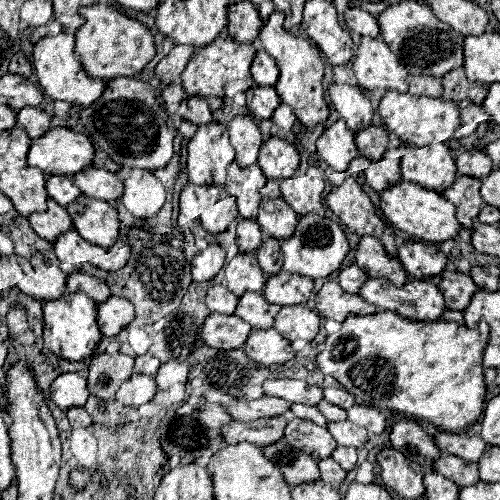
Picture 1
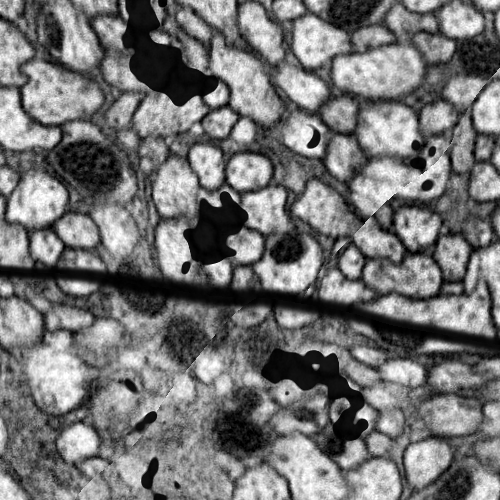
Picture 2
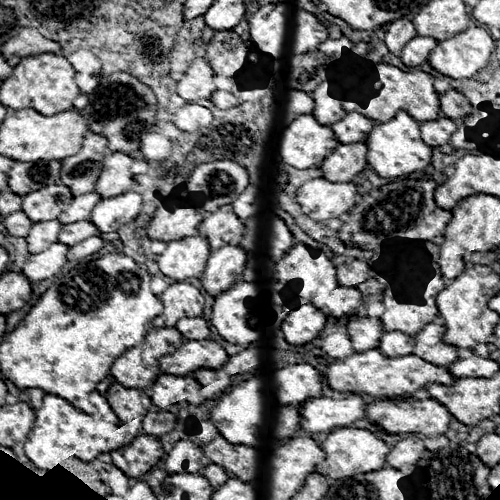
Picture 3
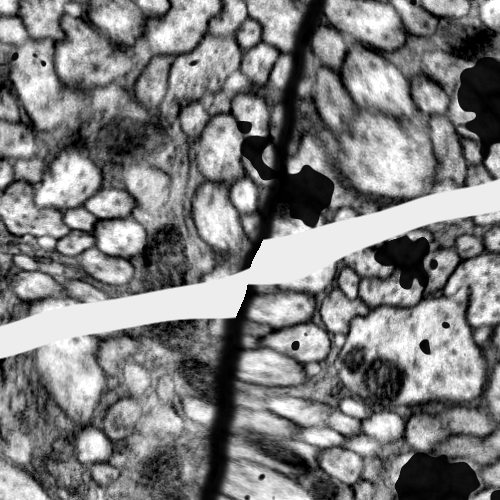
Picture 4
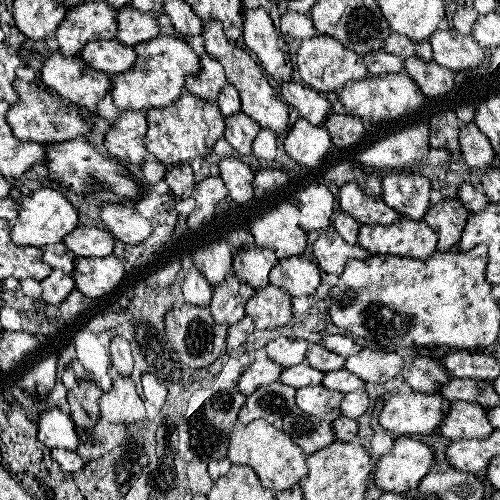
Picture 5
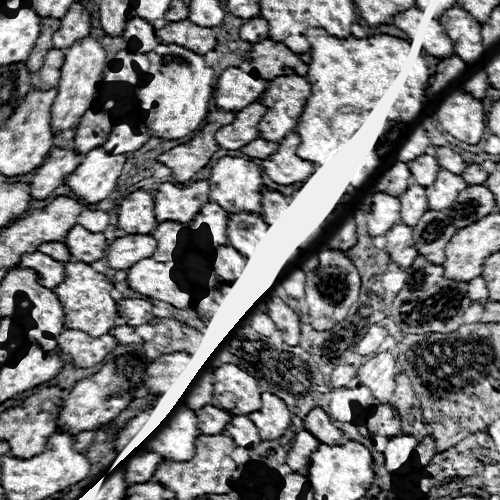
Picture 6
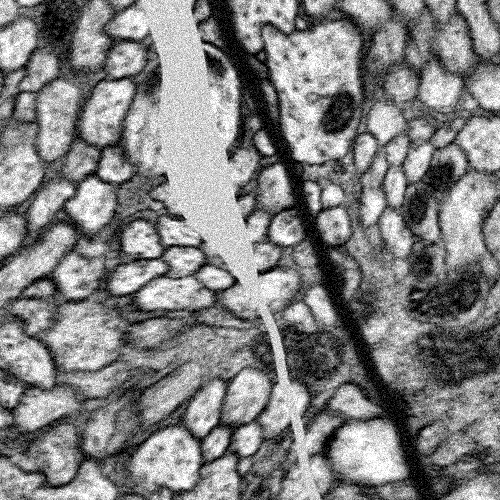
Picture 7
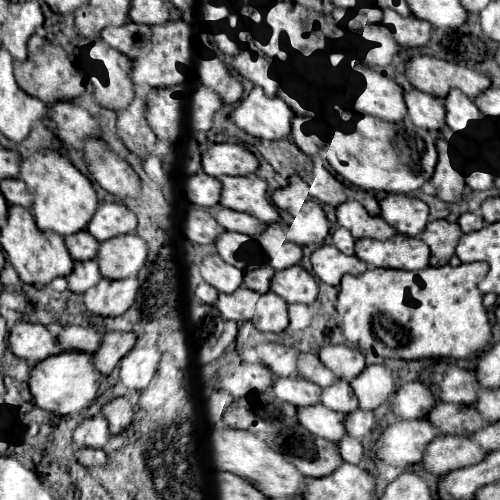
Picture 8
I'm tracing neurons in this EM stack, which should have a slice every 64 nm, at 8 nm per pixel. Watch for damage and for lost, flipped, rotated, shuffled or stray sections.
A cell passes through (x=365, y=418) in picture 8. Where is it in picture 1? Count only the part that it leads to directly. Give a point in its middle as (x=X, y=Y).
(x=347, y=457)

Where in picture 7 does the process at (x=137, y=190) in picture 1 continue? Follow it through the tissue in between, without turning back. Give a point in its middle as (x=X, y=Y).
(x=159, y=401)

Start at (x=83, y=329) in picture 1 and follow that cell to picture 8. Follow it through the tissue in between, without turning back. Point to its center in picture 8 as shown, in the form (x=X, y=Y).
(x=61, y=382)

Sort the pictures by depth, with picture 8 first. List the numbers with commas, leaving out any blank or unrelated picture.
8, 7, 6, 5, 4, 3, 2, 1

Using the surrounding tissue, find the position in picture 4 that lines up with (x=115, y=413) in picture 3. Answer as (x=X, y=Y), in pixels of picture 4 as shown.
(x=454, y=270)

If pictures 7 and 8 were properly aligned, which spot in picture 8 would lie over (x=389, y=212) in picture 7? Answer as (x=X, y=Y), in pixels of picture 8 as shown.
(x=272, y=378)

